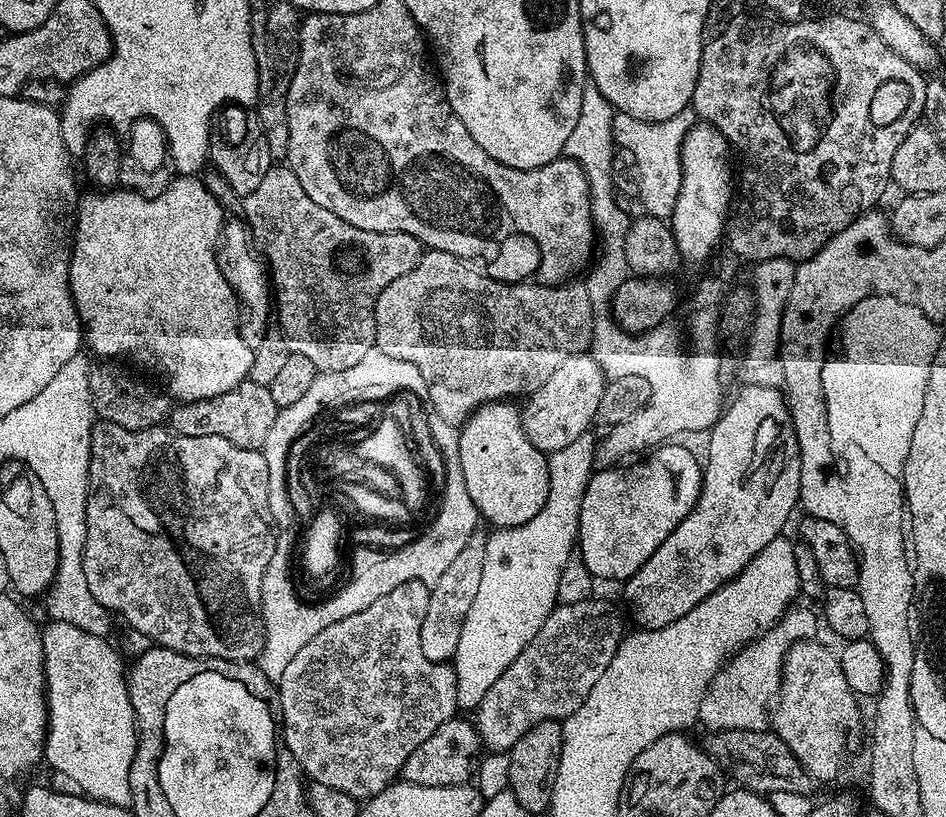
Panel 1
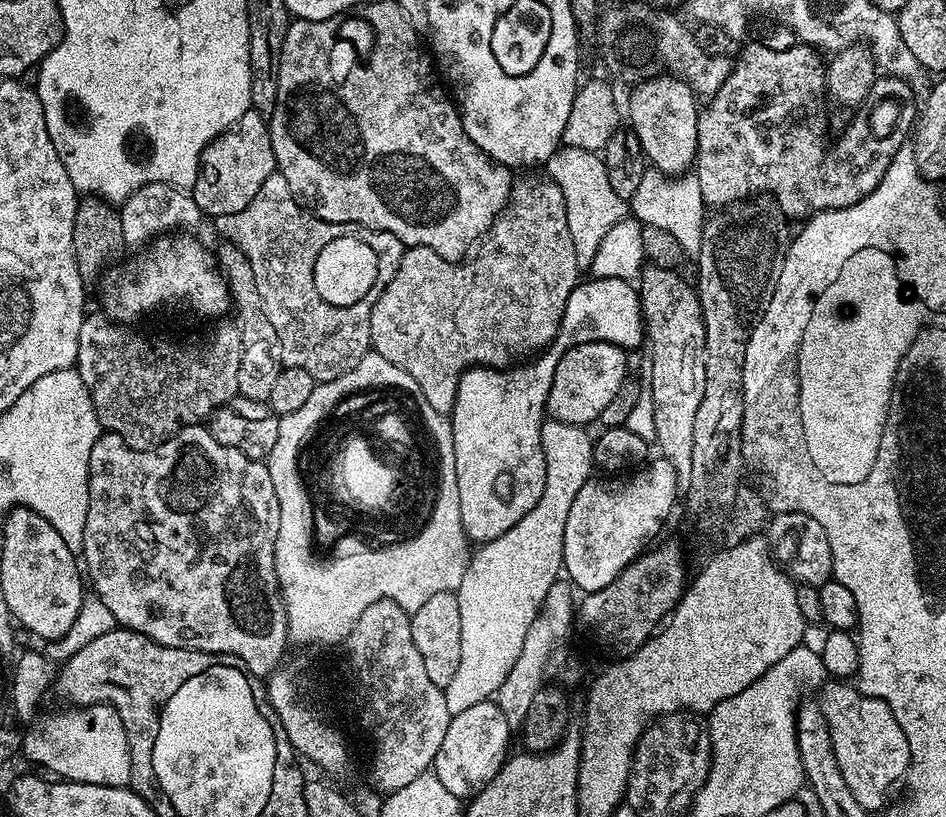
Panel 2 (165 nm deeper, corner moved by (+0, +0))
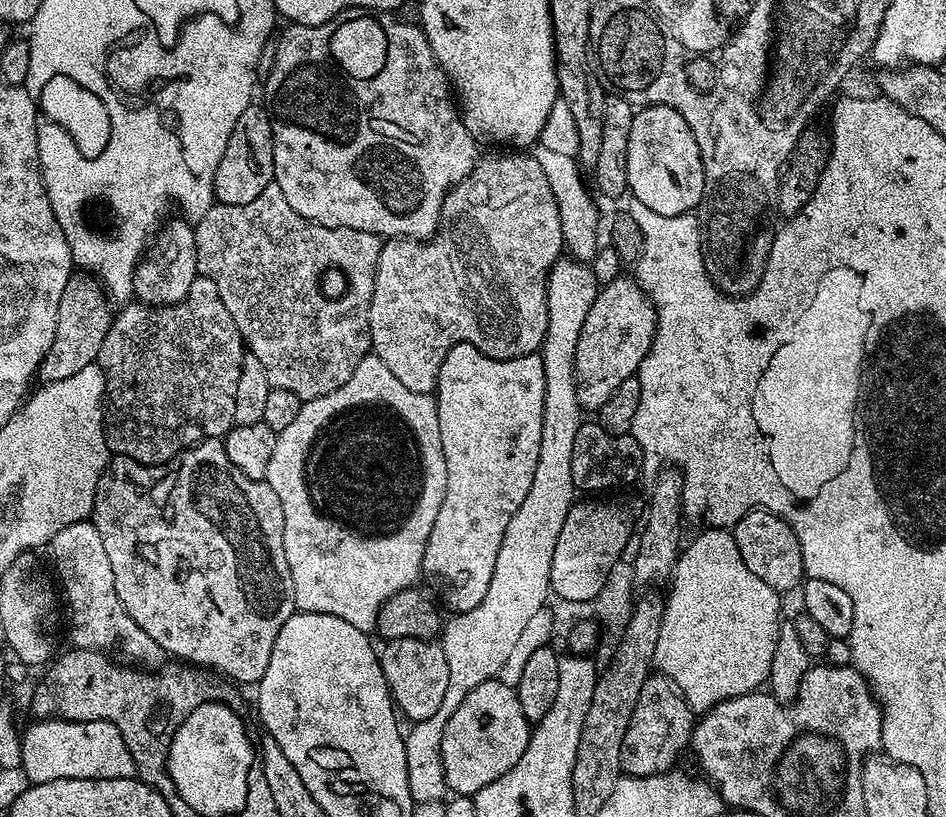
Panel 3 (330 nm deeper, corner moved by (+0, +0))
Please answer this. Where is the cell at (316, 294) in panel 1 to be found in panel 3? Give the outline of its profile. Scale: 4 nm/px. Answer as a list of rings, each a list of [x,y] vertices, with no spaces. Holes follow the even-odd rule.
[[[271,183],[246,206],[230,206],[213,203],[202,218],[194,224],[197,244],[197,270],[199,275],[210,278],[222,294],[234,326],[238,326],[247,351],[266,370],[266,378],[272,387],[290,390],[298,394],[301,402],[322,398],[330,390],[338,390],[354,374],[354,366],[369,355],[372,339],[368,336],[368,311],[370,298],[374,294],[374,274],[378,266],[381,237],[349,228],[327,228],[302,218],[290,210],[290,202],[282,198],[282,190]],[[352,256],[358,256],[358,280],[352,284],[348,296],[336,304],[314,304],[314,280],[320,268],[328,262],[342,264],[352,274]]]

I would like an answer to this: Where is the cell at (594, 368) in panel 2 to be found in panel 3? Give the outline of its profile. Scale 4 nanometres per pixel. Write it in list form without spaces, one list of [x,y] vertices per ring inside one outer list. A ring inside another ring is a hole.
[[[621,275],[616,276],[597,291],[594,306],[590,306],[590,314],[586,314],[586,322],[582,322],[582,334],[578,338],[578,350],[574,354],[574,374],[576,375],[576,393],[581,409],[598,410],[626,382],[626,378],[637,375],[640,364],[650,350],[648,340],[652,334],[652,311],[647,301],[632,284],[625,283]]]

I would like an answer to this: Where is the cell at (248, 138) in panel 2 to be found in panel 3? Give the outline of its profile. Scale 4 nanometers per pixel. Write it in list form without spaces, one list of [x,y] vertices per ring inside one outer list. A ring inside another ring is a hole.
[[[253,102],[238,122],[234,122],[234,130],[230,130],[230,142],[226,142],[226,154],[222,154],[222,162],[218,162],[218,170],[214,174],[215,203],[230,206],[246,206],[246,202],[254,202],[262,190],[274,180],[274,138],[272,137],[272,120],[268,117],[267,107]]]

